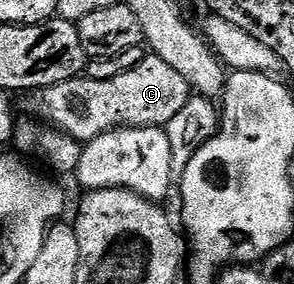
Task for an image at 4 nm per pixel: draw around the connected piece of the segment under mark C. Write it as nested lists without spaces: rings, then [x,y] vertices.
[[[143,56],[135,66],[128,68],[128,72],[120,72],[120,76],[112,80],[92,80],[79,76],[37,91],[37,117],[85,144],[114,127],[165,128],[180,108],[189,104],[191,97],[188,80],[171,65],[155,56]]]

